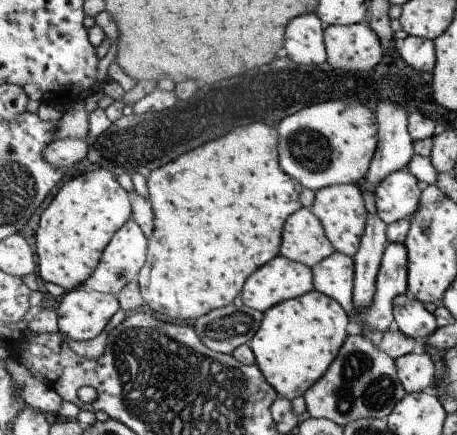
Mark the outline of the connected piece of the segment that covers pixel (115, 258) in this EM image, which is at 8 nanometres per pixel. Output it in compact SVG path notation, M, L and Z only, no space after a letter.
M131 219L117 232L116 236L113 236L112 243L108 245L108 248L105 248L104 256L101 256L101 263L84 285L92 291L118 295L130 283L138 279L141 270L145 267L147 257L148 237L141 226Z

